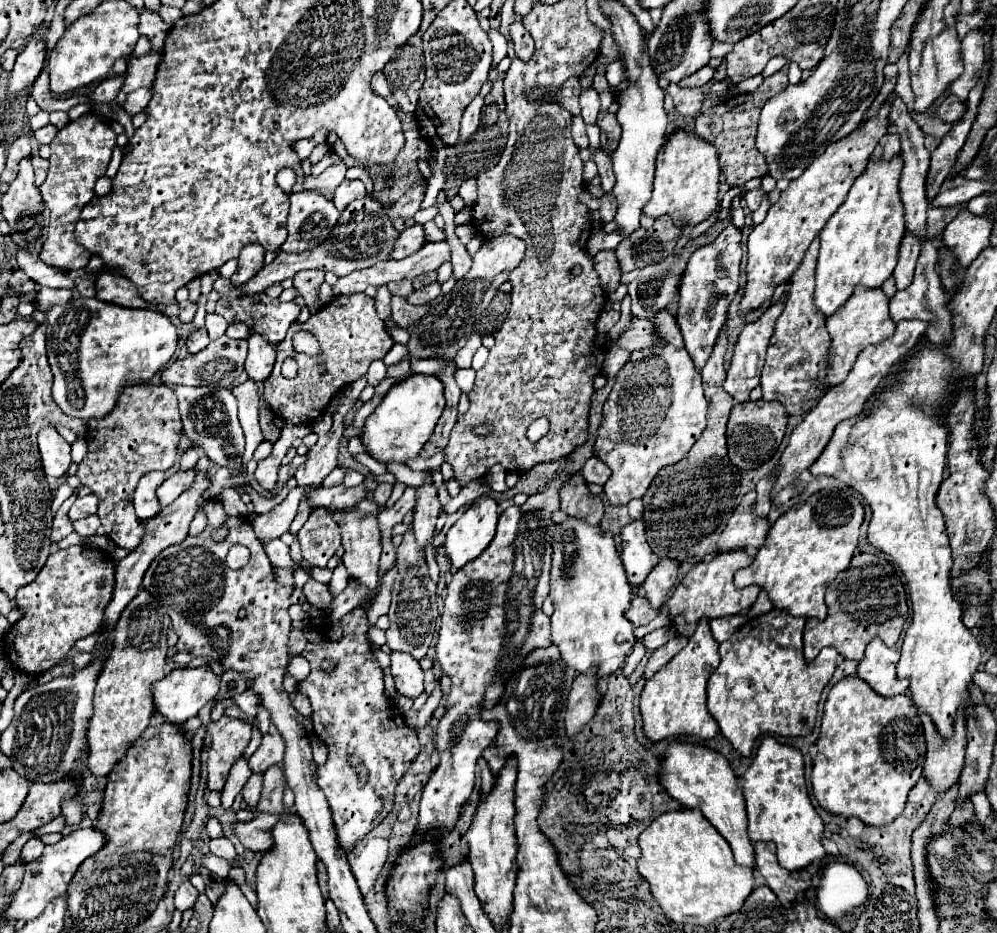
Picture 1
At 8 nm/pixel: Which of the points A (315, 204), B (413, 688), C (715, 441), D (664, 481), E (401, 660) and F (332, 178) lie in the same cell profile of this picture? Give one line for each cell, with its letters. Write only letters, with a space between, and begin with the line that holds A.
A
B E
C D
F

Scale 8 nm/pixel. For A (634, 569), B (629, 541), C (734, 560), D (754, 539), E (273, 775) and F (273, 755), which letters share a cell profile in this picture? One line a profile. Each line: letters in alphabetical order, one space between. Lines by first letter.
A B
C
D
E
F

